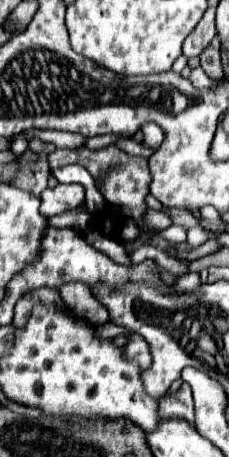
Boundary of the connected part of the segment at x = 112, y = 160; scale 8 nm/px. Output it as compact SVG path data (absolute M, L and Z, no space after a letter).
M111 144L111 146L101 148L101 150L89 150L87 146L75 148L75 150L71 150L71 148L57 148L55 152L49 154L47 160L49 160L49 168L51 170L53 168L61 168L65 164L81 164L81 166L85 166L91 172L93 178L101 170L109 170L111 174L107 174L105 184L99 190L103 194L107 206L111 206L111 208L105 210L105 214L109 214L109 216L131 216L131 218L137 220L137 224L141 226L141 230L147 230L147 226L141 220L141 216L143 216L143 212L147 208L145 206L145 196L149 194L149 182L151 182L149 168L147 168L147 158L129 156L129 154L121 152L115 144Z

